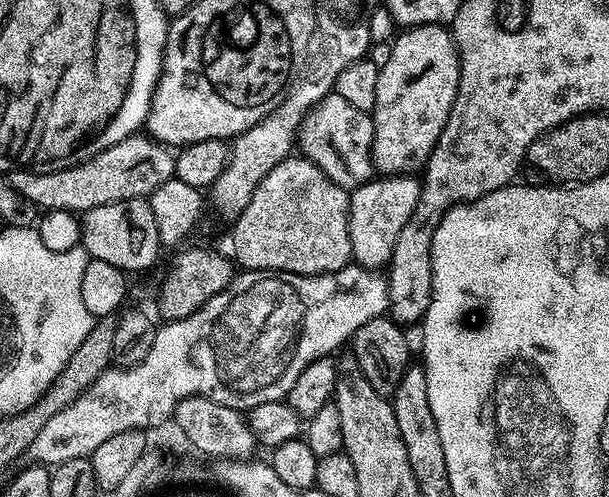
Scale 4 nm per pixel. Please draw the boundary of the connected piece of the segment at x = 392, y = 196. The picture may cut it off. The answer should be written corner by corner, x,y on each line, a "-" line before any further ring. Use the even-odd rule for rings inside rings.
377,175
349,193
349,234
356,264
370,271
381,271
388,266
399,231
403,231
403,223
411,219
415,203
419,203
420,190
421,182
416,176

